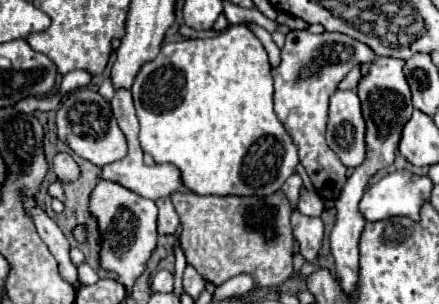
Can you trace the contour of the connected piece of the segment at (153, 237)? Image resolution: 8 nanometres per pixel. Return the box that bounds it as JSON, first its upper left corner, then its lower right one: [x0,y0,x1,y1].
[89,181,157,287]

